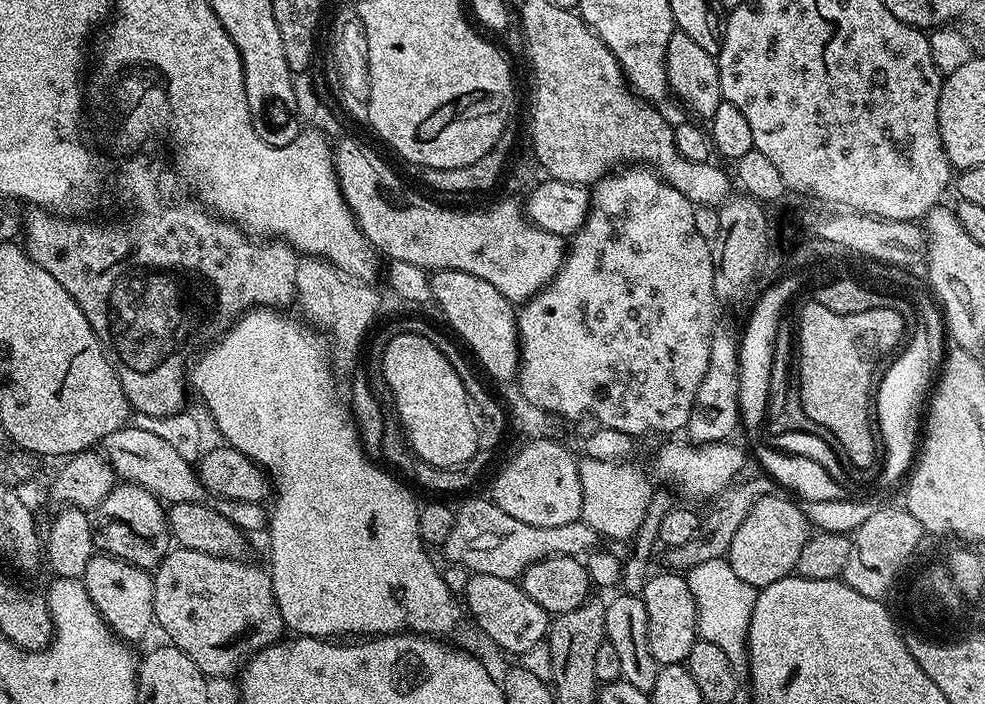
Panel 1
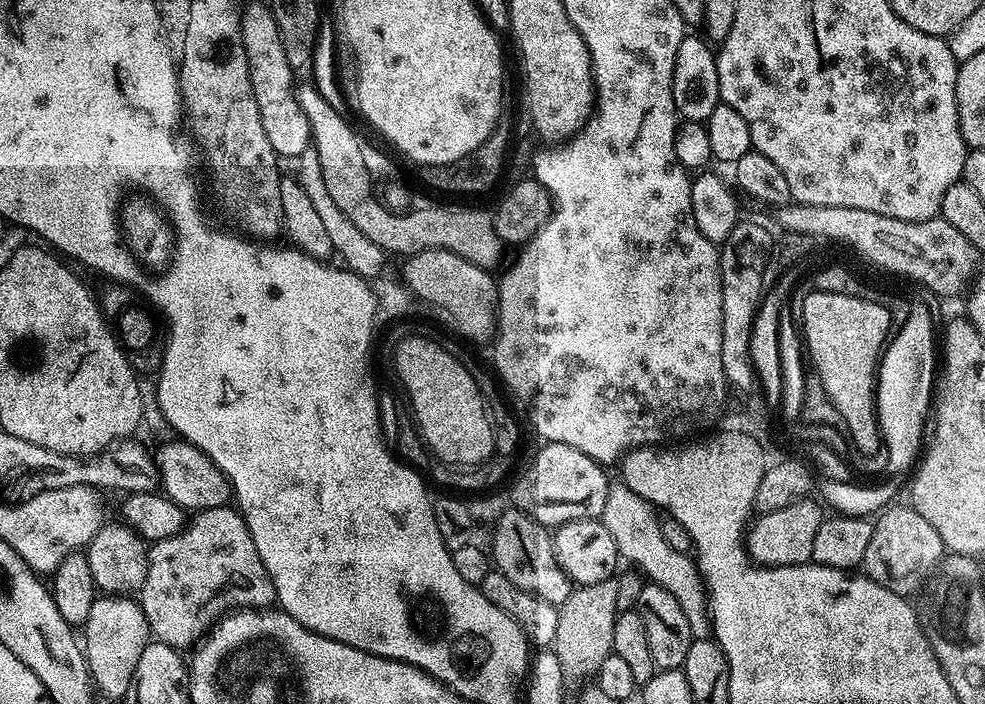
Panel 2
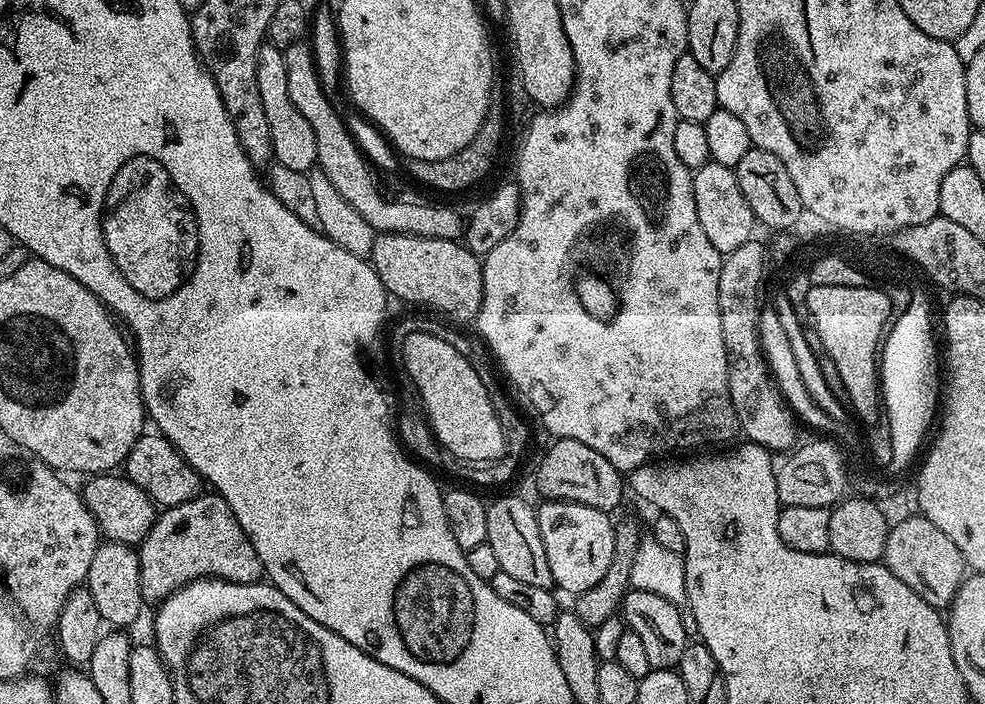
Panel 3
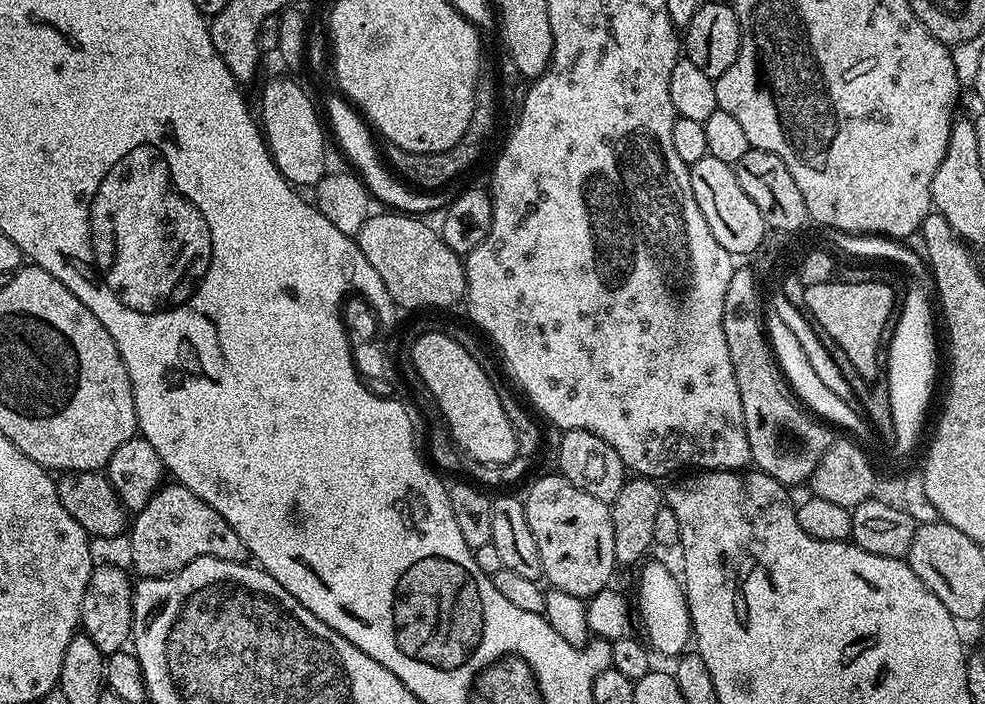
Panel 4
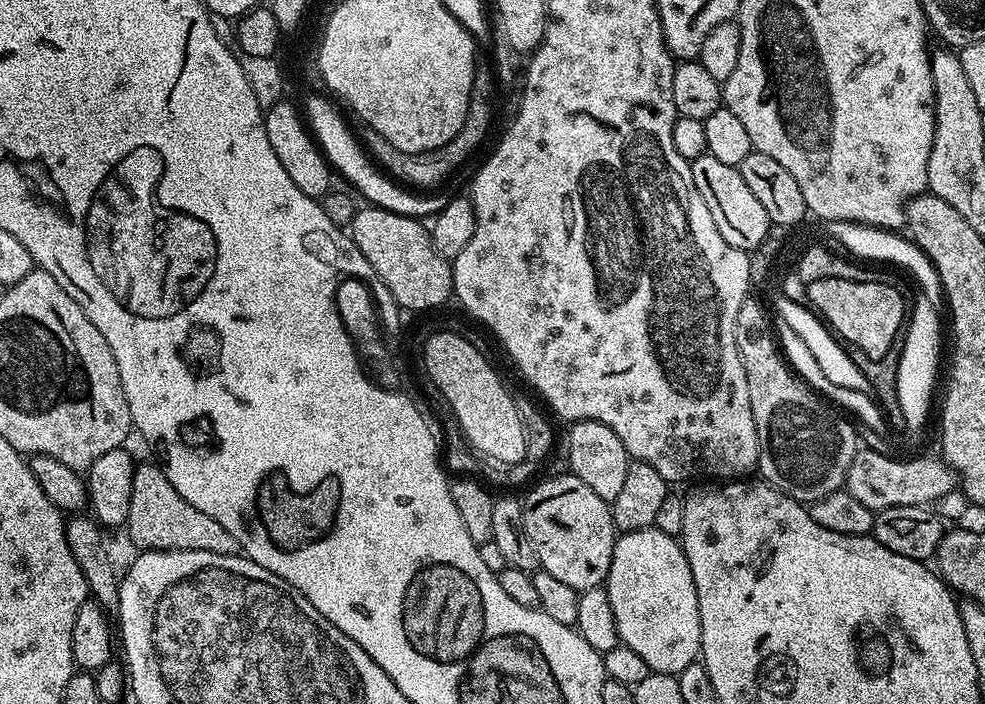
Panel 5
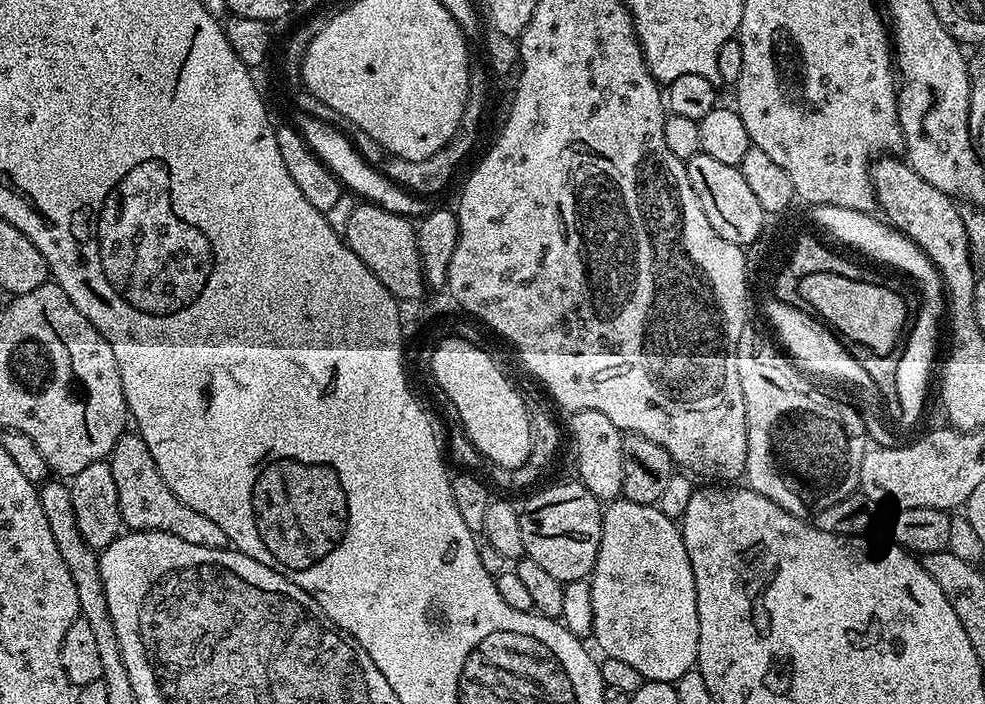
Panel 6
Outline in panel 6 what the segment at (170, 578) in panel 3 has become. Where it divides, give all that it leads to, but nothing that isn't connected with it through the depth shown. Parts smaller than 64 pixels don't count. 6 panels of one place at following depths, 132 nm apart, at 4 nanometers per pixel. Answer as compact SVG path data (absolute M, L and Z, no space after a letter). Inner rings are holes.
M125 431L124 435L118 438L110 463L114 486L118 486L120 495L120 519L129 529L138 532L165 532L194 546L229 547L226 530L222 530L218 522L210 522L206 514L198 514L198 510L186 506L186 502L179 500L170 490L170 486L166 486L146 442L135 431Z

